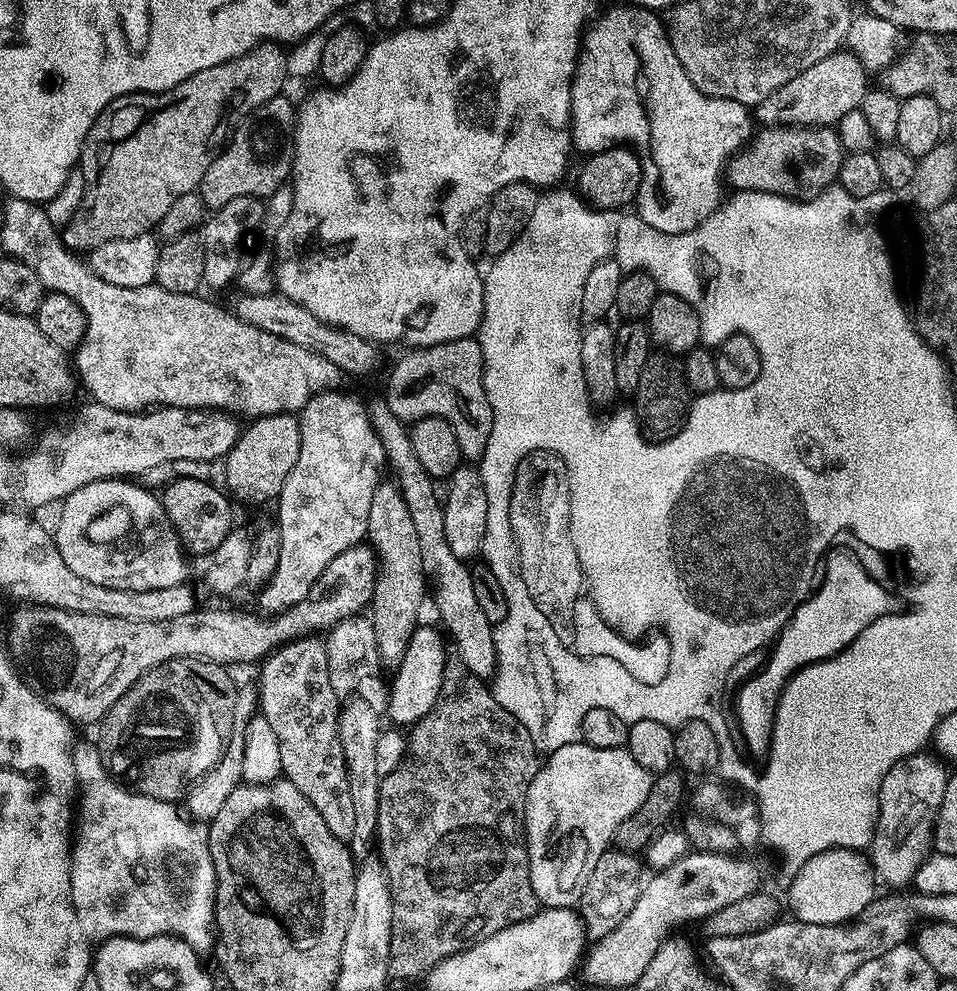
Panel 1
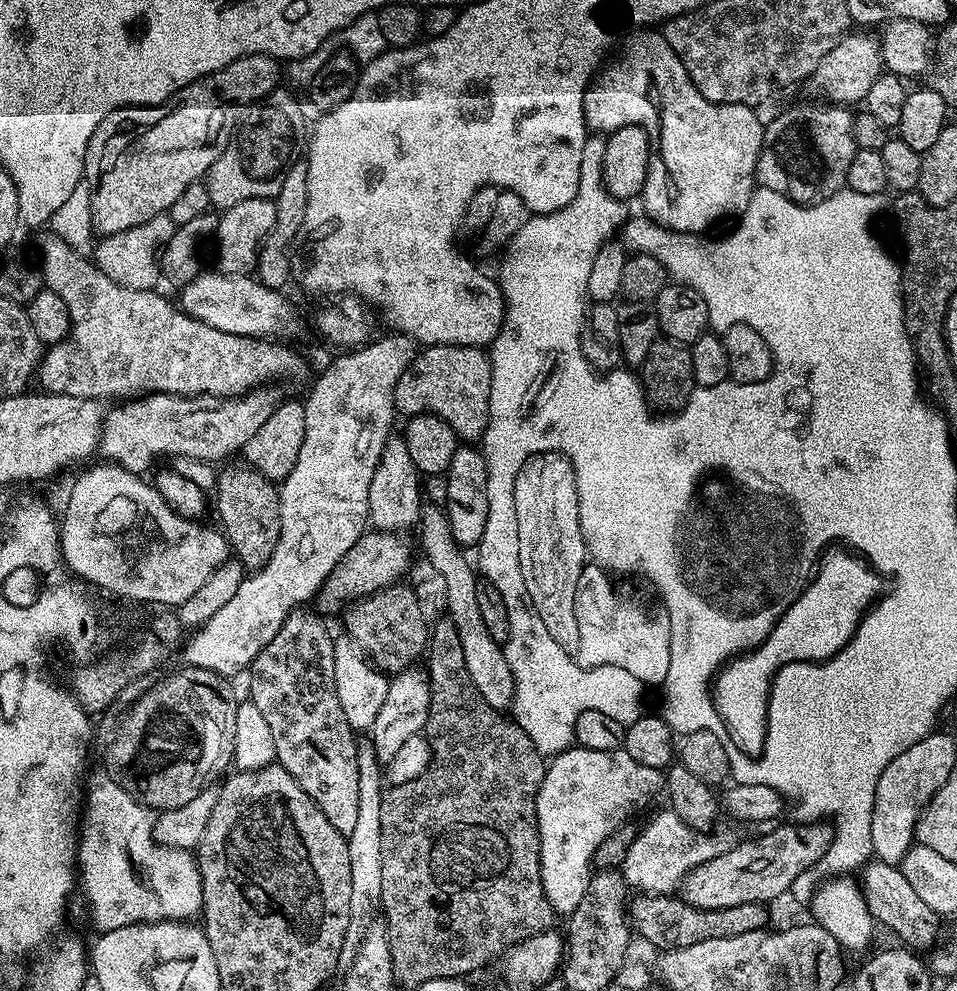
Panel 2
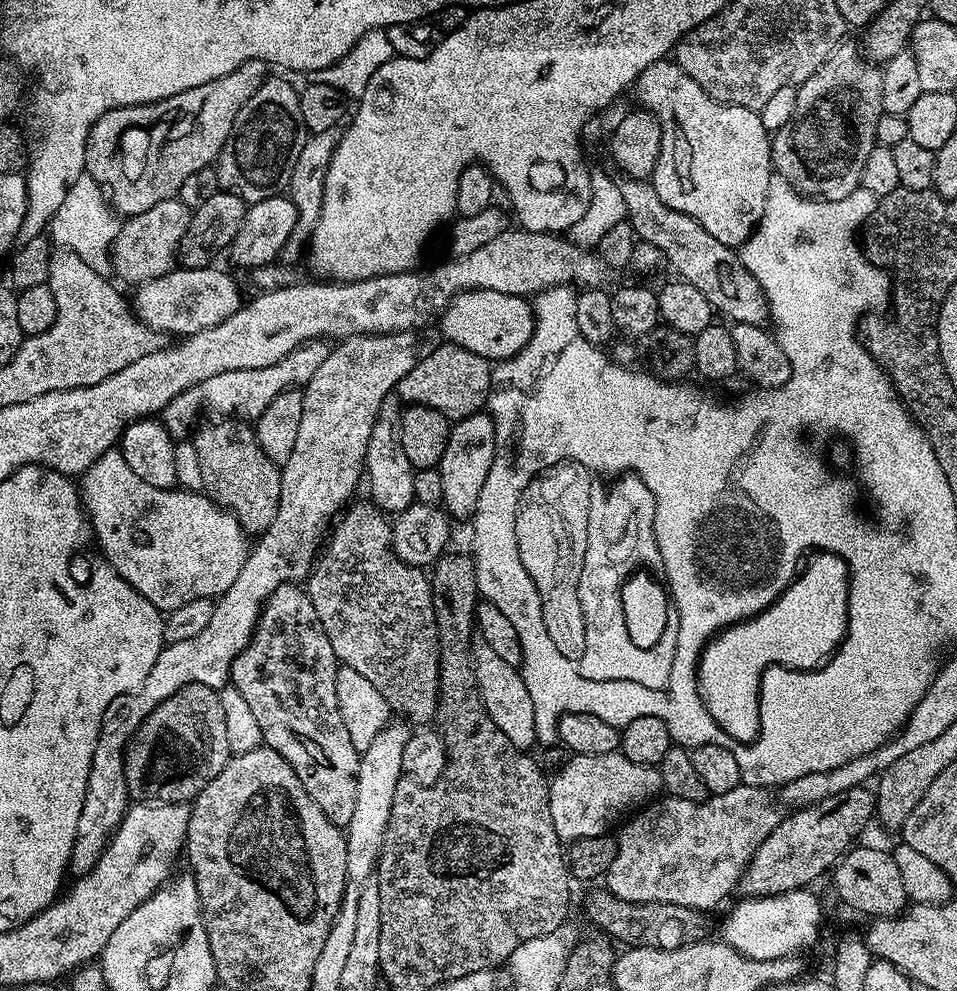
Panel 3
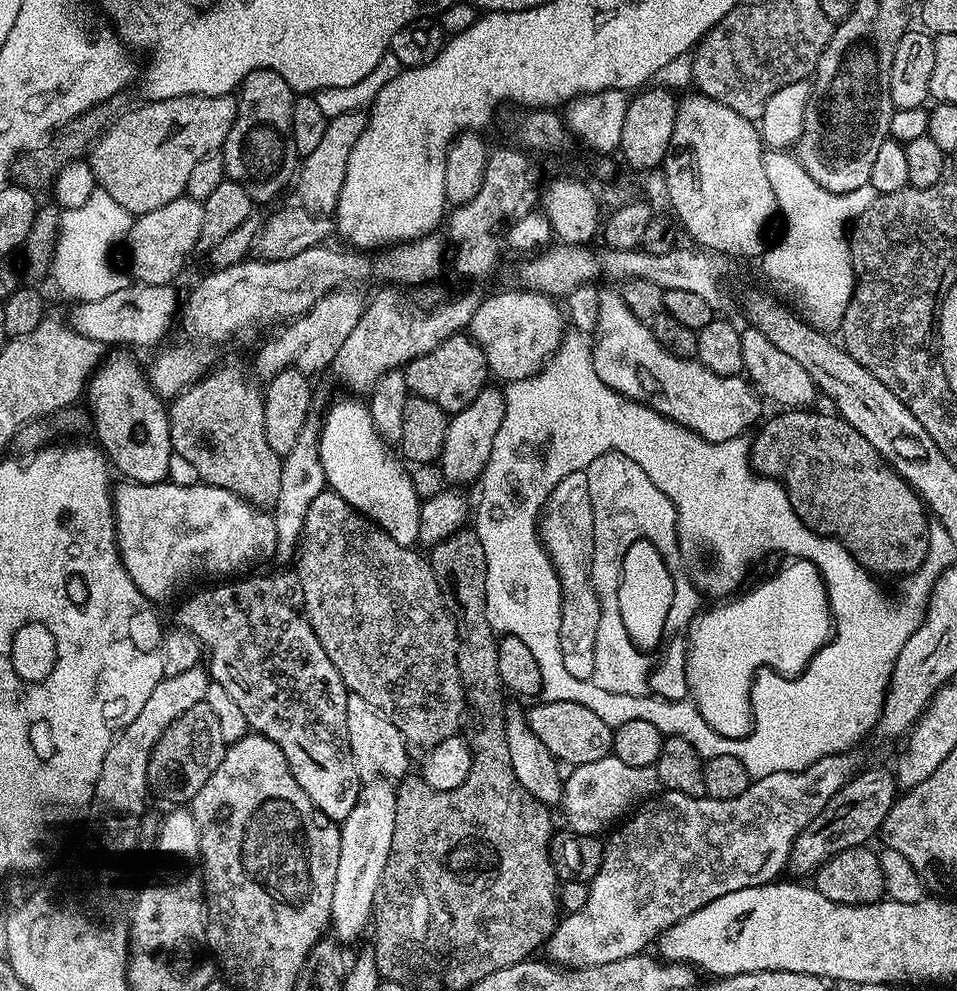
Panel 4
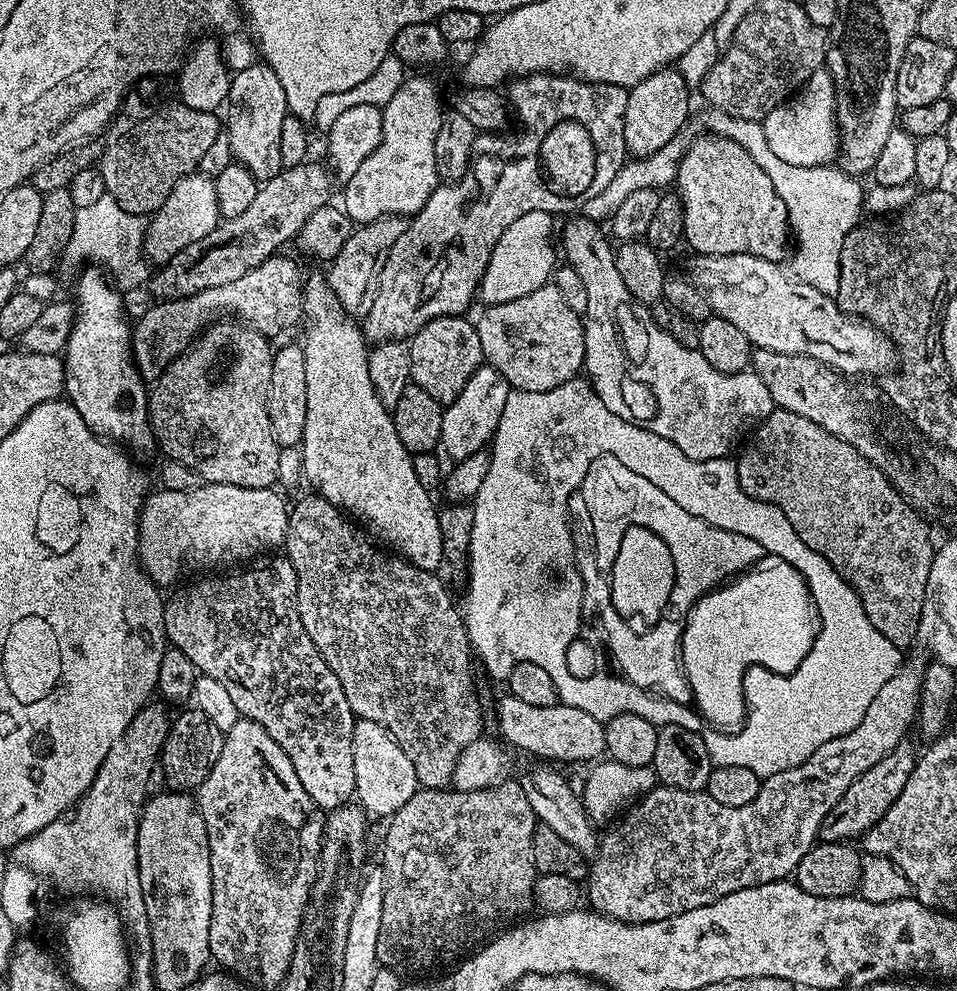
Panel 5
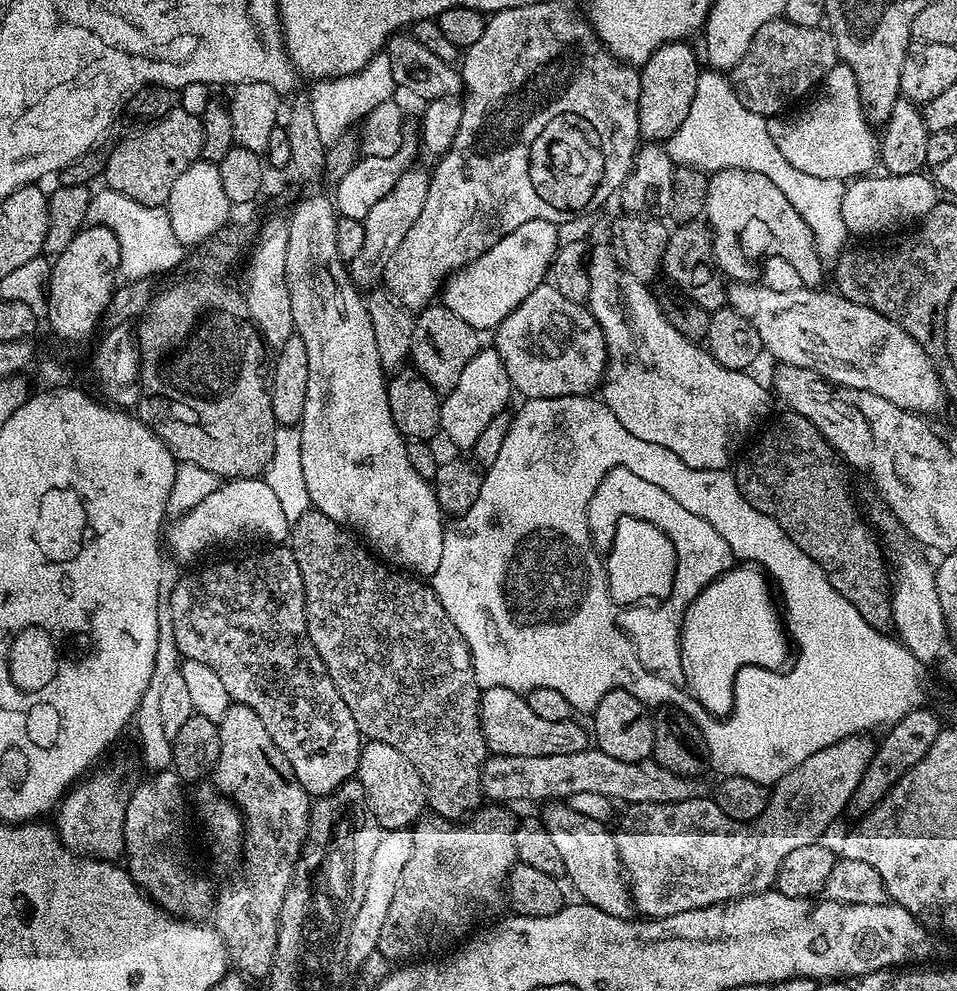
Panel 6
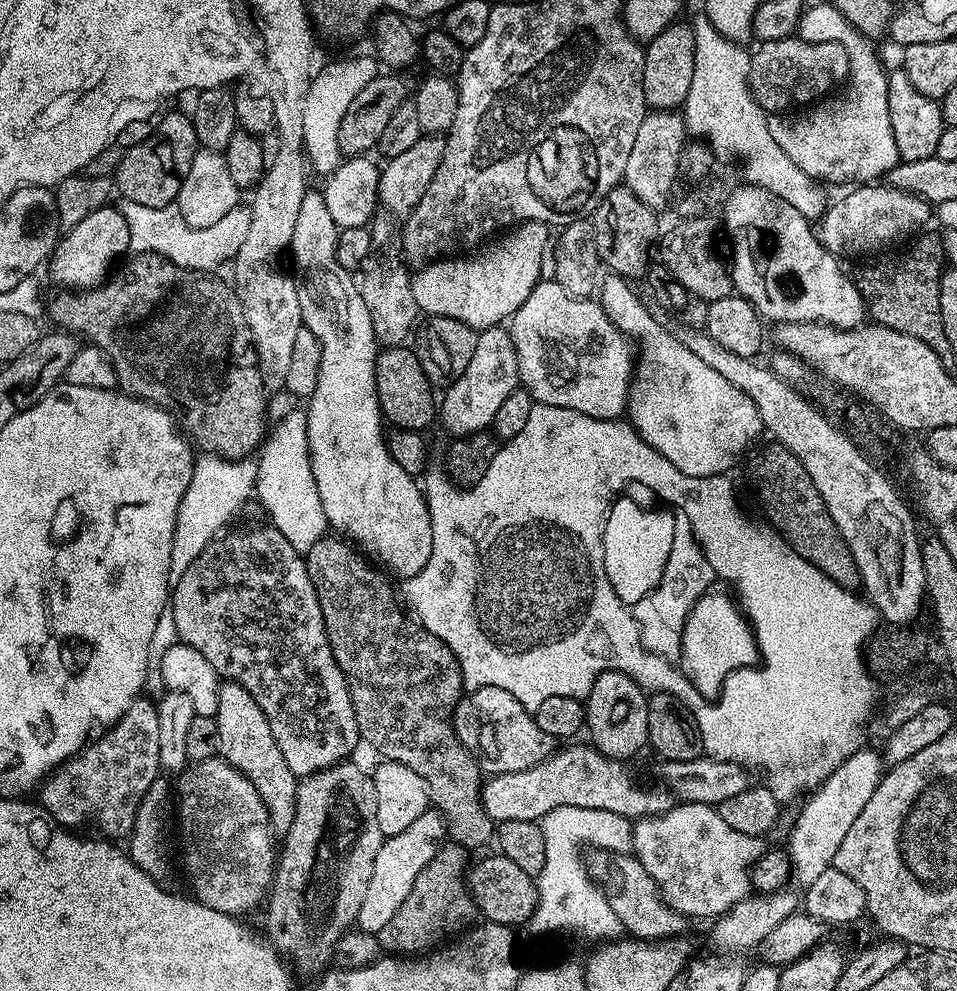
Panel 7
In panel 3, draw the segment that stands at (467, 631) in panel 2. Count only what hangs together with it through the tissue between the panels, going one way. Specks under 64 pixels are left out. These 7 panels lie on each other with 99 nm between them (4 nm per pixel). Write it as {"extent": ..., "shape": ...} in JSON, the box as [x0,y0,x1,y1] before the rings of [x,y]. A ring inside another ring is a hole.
{"extent":[472,638,537,750],"shape":[[[479,638],[472,641],[472,669],[476,679],[476,689],[482,698],[482,706],[486,714],[514,742],[514,746],[521,750],[531,749],[532,743],[537,743],[536,719],[534,718],[534,702],[530,699],[530,690],[526,690],[520,668],[510,666],[503,658],[498,658],[497,652],[492,647],[486,646],[486,642]]]}

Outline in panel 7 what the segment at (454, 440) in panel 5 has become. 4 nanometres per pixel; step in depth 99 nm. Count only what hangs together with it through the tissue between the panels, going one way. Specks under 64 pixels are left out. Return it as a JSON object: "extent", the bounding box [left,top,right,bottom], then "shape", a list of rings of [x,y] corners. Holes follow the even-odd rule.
{"extent":[438,327,520,437],"shape":[[[507,327],[485,328],[477,335],[474,354],[457,380],[443,389],[438,404],[438,420],[453,433],[453,437],[470,437],[476,432],[491,429],[494,414],[502,401],[520,384],[518,354]]]}

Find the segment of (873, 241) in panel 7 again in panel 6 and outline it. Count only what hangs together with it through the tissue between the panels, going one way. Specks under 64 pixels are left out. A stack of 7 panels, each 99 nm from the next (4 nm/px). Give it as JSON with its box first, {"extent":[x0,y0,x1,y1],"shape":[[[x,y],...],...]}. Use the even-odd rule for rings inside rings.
{"extent":[842,171,940,234],"shape":[[[921,171],[904,175],[866,174],[853,179],[845,187],[842,200],[842,218],[849,233],[878,234],[922,220],[940,200],[936,182],[925,174]]]}

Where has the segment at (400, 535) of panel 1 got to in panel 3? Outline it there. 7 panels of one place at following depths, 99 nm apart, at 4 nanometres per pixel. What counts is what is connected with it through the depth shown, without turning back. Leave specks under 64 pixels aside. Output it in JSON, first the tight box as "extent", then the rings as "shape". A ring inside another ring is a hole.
{"extent":[364,396,414,514],"shape":[[[388,396],[378,406],[378,418],[374,418],[374,430],[370,432],[370,446],[364,459],[366,488],[372,491],[371,503],[385,514],[399,514],[414,502],[414,469],[406,450],[402,450],[402,401],[399,396]]]}

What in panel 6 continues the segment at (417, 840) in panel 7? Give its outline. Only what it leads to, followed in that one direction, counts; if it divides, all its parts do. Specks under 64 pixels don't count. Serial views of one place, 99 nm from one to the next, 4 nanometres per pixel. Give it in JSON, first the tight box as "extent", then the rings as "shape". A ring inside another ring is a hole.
{"extent":[347,827,412,965],"shape":[[[407,827],[396,831],[385,831],[381,835],[378,847],[374,850],[374,858],[370,858],[370,874],[366,877],[366,894],[362,897],[362,906],[358,906],[358,914],[354,914],[354,922],[350,922],[347,959],[349,965],[362,965],[366,962],[366,958],[370,958],[372,952],[377,951],[378,938],[382,938],[382,925],[386,923],[390,901],[394,899],[398,878],[402,878],[402,870],[411,853],[412,833]]]}

